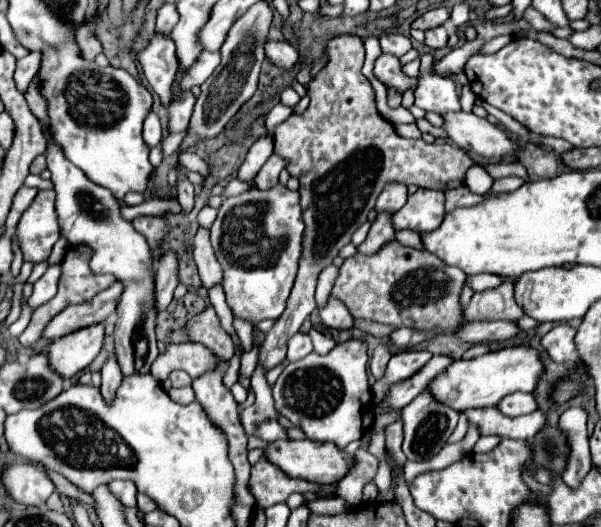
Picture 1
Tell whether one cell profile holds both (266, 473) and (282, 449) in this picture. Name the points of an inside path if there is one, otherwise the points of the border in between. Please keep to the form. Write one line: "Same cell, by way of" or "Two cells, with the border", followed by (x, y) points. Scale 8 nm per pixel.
Two cells, with the border (264, 457), (269, 459), (270, 463), (276, 464), (283, 472), (286, 472), (286, 475), (322, 485)

